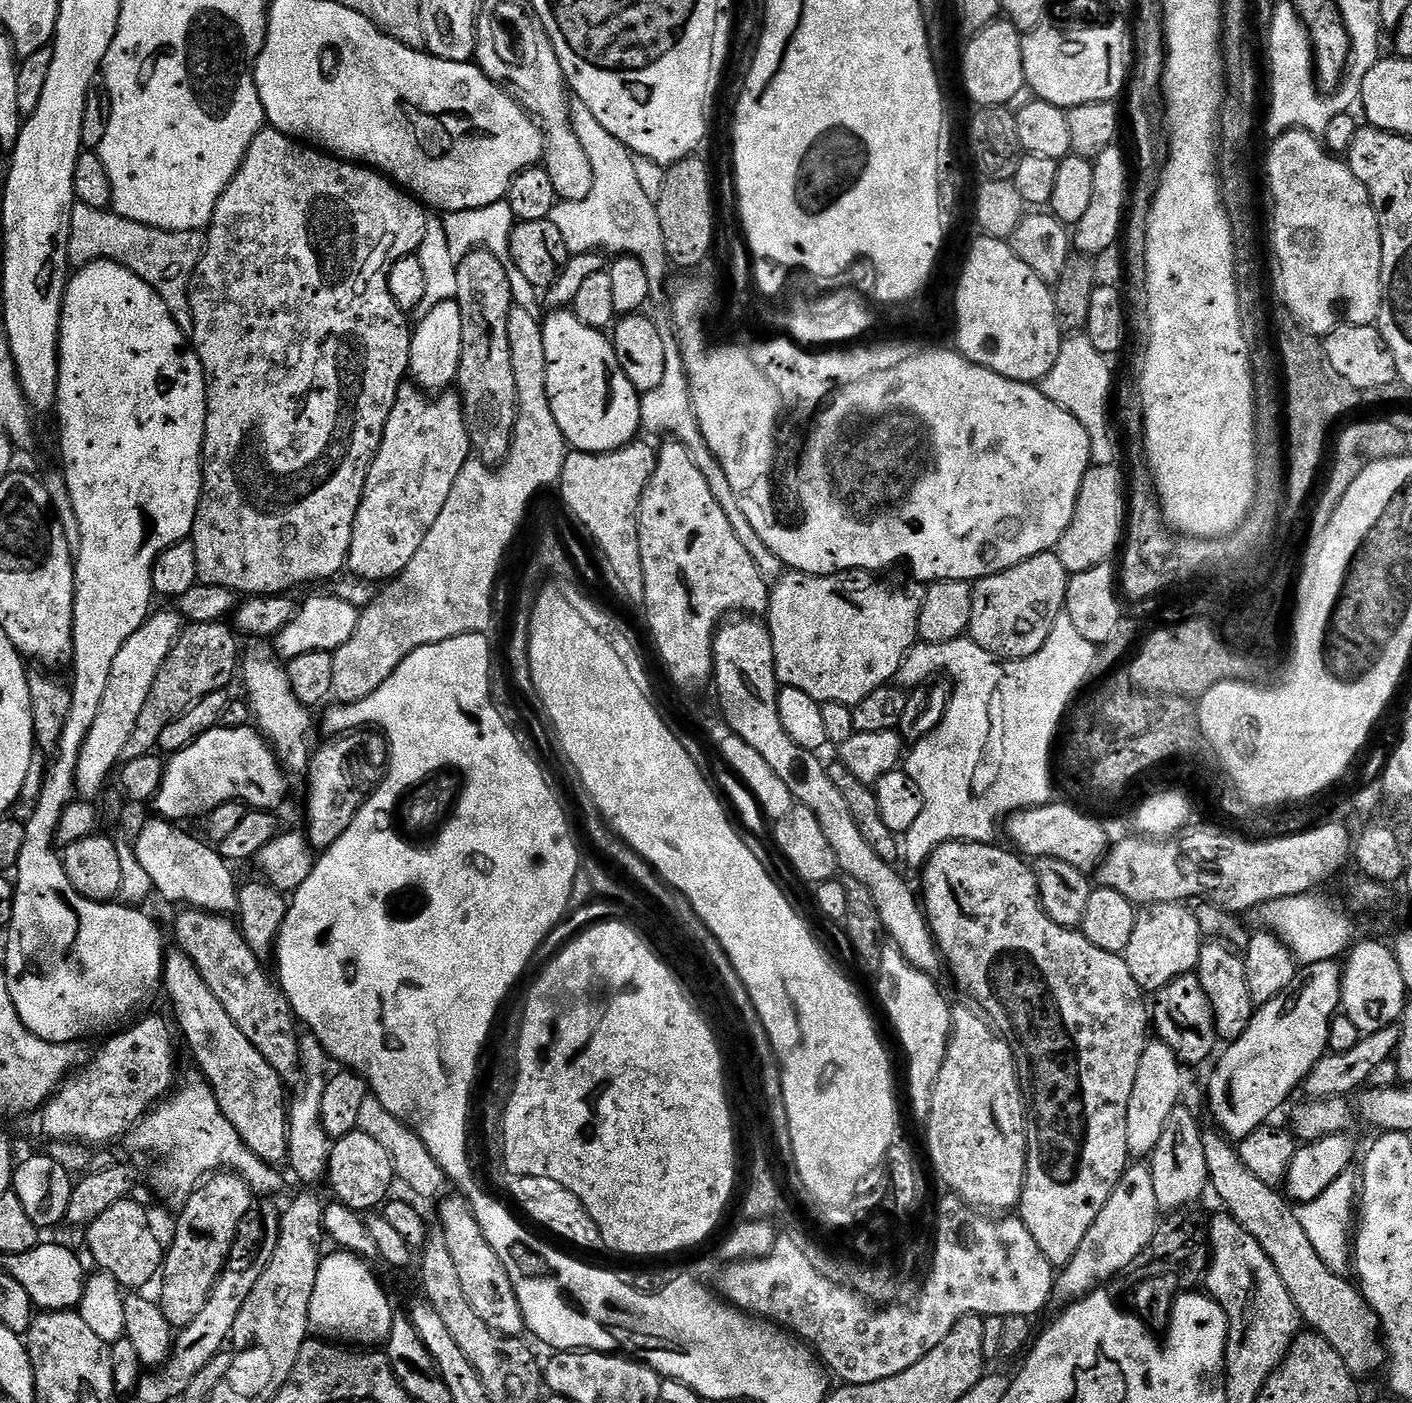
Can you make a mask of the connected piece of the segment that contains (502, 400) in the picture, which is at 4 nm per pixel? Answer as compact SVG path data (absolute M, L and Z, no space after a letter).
M483 250L470 253L457 263L456 269L458 294L455 301L458 310L462 310L462 349L456 386L463 402L463 416L473 453L478 454L481 463L494 468L505 462L511 452L519 407L506 331L514 307L513 277L505 261Z

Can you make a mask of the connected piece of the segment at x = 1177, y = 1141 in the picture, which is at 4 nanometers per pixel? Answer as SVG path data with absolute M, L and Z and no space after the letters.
M1177 1106L1166 1120L1166 1130L1152 1151L1150 1169L1154 1180L1154 1195L1158 1197L1161 1213L1177 1213L1191 1209L1192 1203L1210 1188L1206 1150L1202 1150L1204 1132L1196 1116L1185 1106Z

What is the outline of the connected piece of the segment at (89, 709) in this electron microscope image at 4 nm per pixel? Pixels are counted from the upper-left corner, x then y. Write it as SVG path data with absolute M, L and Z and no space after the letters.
M95 260L77 267L71 273L68 287L64 289L64 305L60 315L60 369L58 370L54 409L54 416L60 419L60 456L64 459L62 475L70 490L70 502L74 506L74 514L78 514L78 526L82 530L82 550L75 561L76 593L74 594L74 626L72 627L74 646L72 647L72 663L70 665L72 705L70 706L70 718L66 718L66 730L62 730L60 749L54 754L53 760L56 761L47 765L46 775L43 777L43 779L45 778L44 785L41 786L40 792L38 788L38 795L34 800L36 809L33 810L32 817L24 824L26 842L22 842L22 850L16 859L14 869L16 886L14 914L6 929L8 945L4 948L4 964L2 964L2 970L6 974L10 986L10 998L14 998L14 1010L18 1010L18 1018L22 1018L24 1025L35 1036L51 1044L75 1044L84 1042L87 1036L96 1036L99 1032L109 1031L108 1033L111 1033L113 1030L119 1029L125 1023L123 1020L135 1008L146 1007L155 998L156 991L159 993L162 988L166 943L164 944L164 936L160 933L159 926L139 907L125 906L120 902L99 904L93 900L82 898L82 894L78 894L78 890L74 890L64 869L61 853L54 847L54 843L56 832L62 822L62 814L74 800L78 756L82 750L82 744L86 742L86 734L90 734L90 726L94 726L98 705L101 704L102 697L106 695L106 685L110 679L110 669L114 667L114 658L118 658L118 650L122 650L122 646L130 638L130 634L134 634L148 621L150 609L153 607L151 604L152 600L154 601L152 590L154 562L170 546L174 546L179 540L189 539L192 535L192 527L200 505L200 495L204 493L202 457L207 413L208 387L204 381L204 371L200 360L196 357L196 350L192 347L189 337L174 322L166 302L162 302L162 298L157 292L149 284L142 282L142 278L138 278L138 274L126 270L126 266L113 260Z

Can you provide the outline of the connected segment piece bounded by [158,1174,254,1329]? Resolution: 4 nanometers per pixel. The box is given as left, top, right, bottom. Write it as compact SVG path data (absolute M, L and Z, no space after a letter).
M216 1174L205 1179L193 1192L184 1208L179 1209L176 1237L167 1249L162 1265L158 1303L166 1322L177 1329L188 1328L206 1306L216 1280L234 1251L232 1243L240 1232L240 1223L252 1208L253 1189L239 1174Z

